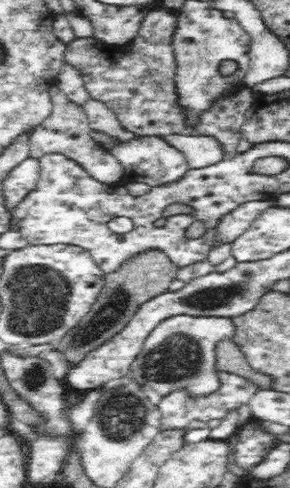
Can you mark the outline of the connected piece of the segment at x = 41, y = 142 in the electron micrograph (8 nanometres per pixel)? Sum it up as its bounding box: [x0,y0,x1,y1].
[30,86,125,185]

